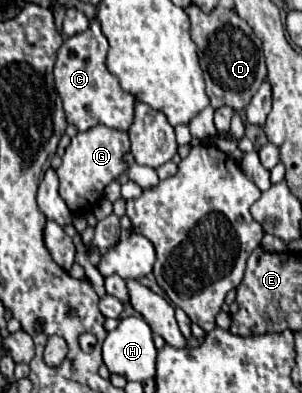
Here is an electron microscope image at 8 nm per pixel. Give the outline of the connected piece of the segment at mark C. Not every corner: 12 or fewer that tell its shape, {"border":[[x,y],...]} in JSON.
{"border":[[97,20],[67,38],[55,86],[79,132],[127,130],[133,102],[105,66]]}

